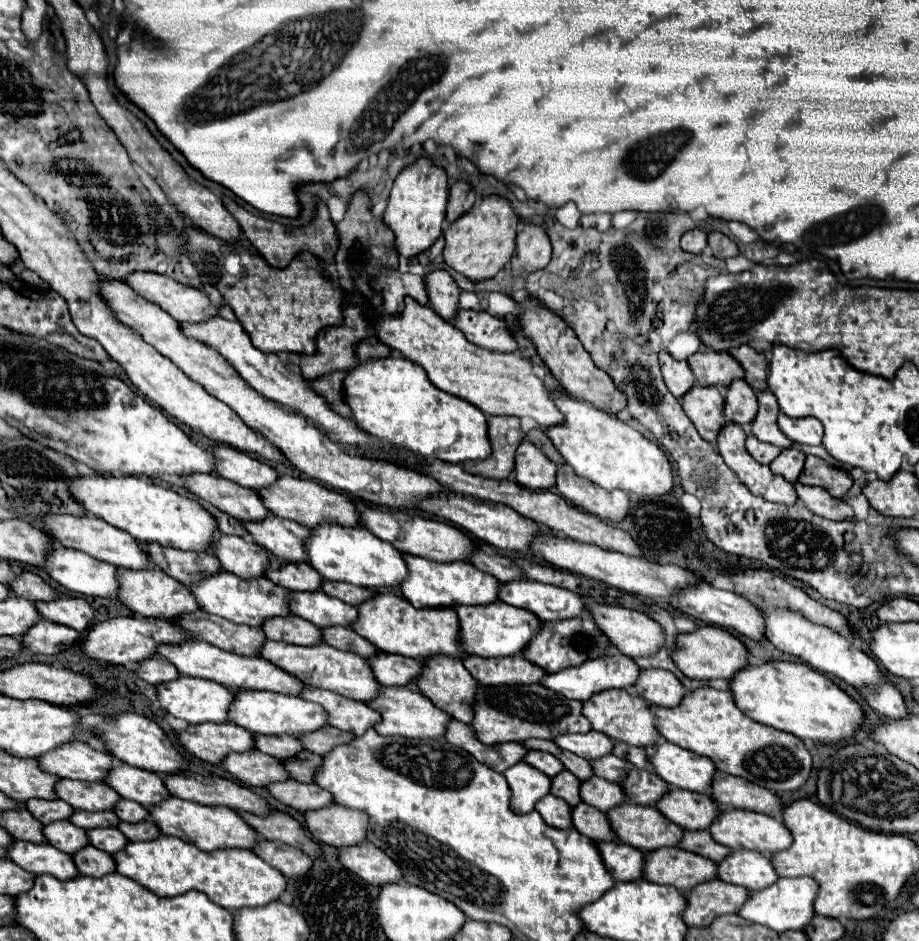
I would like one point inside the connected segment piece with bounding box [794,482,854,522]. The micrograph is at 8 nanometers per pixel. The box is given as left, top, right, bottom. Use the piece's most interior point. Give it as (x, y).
(820, 502)

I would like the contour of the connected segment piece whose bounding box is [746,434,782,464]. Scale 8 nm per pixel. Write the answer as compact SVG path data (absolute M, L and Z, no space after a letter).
M748 436L746 440L746 448L750 452L750 456L760 462L760 464L770 464L782 450L778 446L772 446L772 444L766 444L766 442L760 442L756 436Z

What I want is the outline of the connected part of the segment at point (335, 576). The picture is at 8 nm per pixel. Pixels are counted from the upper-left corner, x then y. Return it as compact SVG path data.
M324 522L314 530L310 530L304 548L308 554L308 564L324 580L348 582L362 588L382 588L382 586L398 586L408 574L406 562L402 560L402 552L398 552L392 544L378 540L364 528Z

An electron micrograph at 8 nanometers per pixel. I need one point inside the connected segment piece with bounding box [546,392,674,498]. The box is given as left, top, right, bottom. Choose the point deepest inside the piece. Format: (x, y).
(599, 447)

